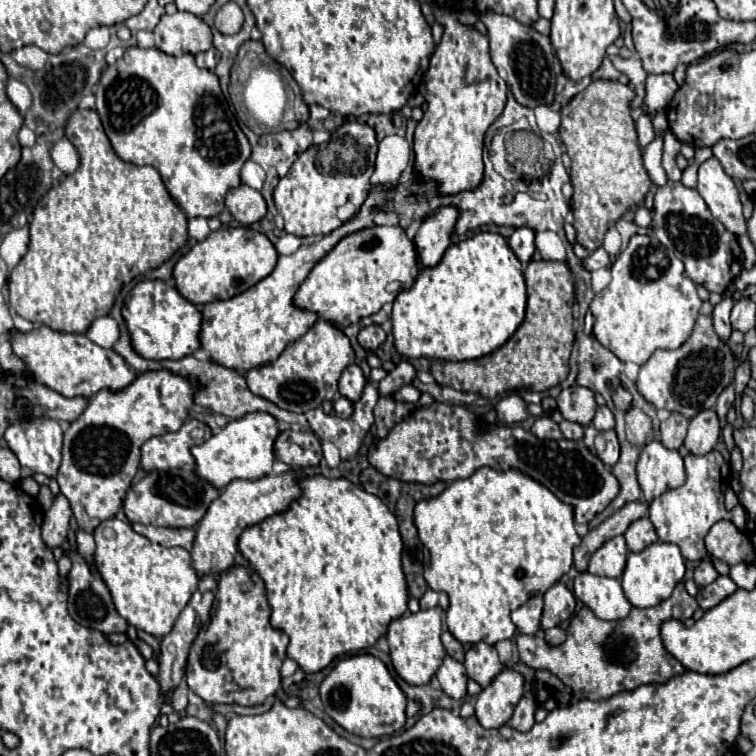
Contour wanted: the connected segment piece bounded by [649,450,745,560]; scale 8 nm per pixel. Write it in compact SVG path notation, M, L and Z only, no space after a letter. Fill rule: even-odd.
M711 450L703 456L689 454L685 456L685 470L685 484L655 498L649 506L649 518L657 530L659 542L677 544L687 560L701 560L703 556L707 556L705 536L711 530L711 524L719 520L731 520L733 524L737 524L737 528L745 528L745 510L733 508L731 512L727 512L723 506L723 480L725 476L731 476L731 468L721 452ZM739 514L743 514L743 520L739 520Z

